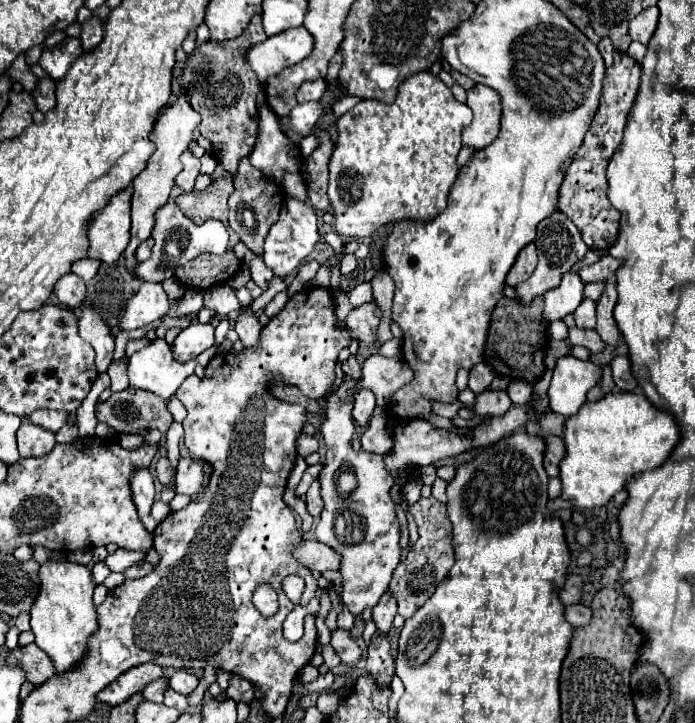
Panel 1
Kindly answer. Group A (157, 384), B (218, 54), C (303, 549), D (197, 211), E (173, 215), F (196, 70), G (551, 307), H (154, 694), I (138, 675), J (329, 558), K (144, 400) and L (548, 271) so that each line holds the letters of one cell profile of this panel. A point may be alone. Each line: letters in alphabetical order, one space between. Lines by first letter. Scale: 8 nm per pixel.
A
B F
C J
D
E
G
H
I
K
L

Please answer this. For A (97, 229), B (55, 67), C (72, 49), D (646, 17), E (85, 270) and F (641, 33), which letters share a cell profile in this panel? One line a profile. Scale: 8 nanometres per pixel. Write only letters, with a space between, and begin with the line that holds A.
A
B C
D F
E

